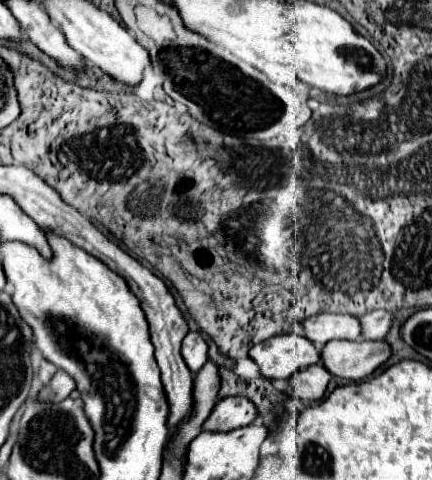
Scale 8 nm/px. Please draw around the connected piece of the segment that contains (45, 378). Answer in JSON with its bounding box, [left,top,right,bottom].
[39,361,57,385]

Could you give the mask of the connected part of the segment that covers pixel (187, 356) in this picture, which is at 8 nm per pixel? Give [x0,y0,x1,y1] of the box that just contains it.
[181,333,209,373]

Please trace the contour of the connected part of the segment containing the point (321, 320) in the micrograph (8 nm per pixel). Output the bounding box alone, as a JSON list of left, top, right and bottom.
[301,313,363,349]

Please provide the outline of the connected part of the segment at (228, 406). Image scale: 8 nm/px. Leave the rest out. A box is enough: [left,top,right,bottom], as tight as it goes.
[201,397,257,431]

